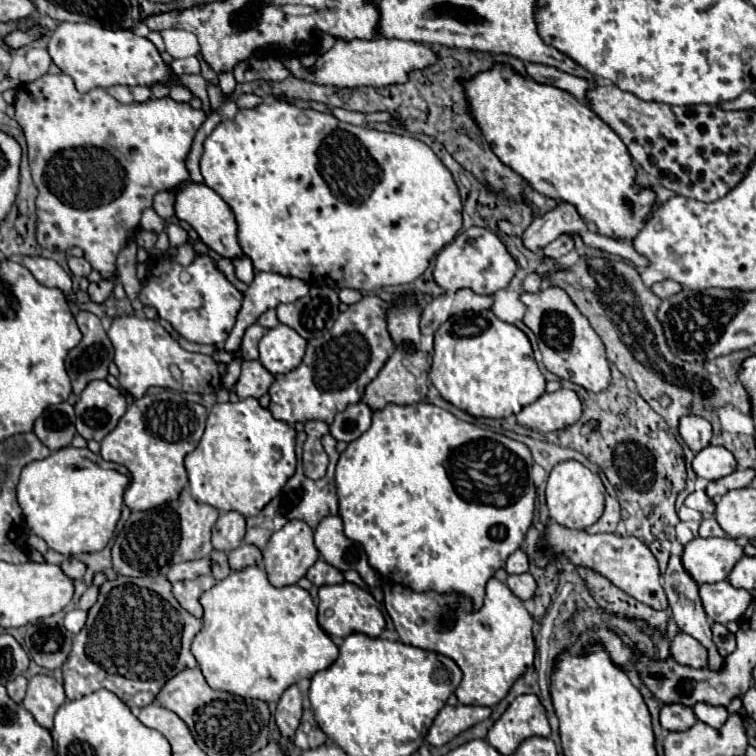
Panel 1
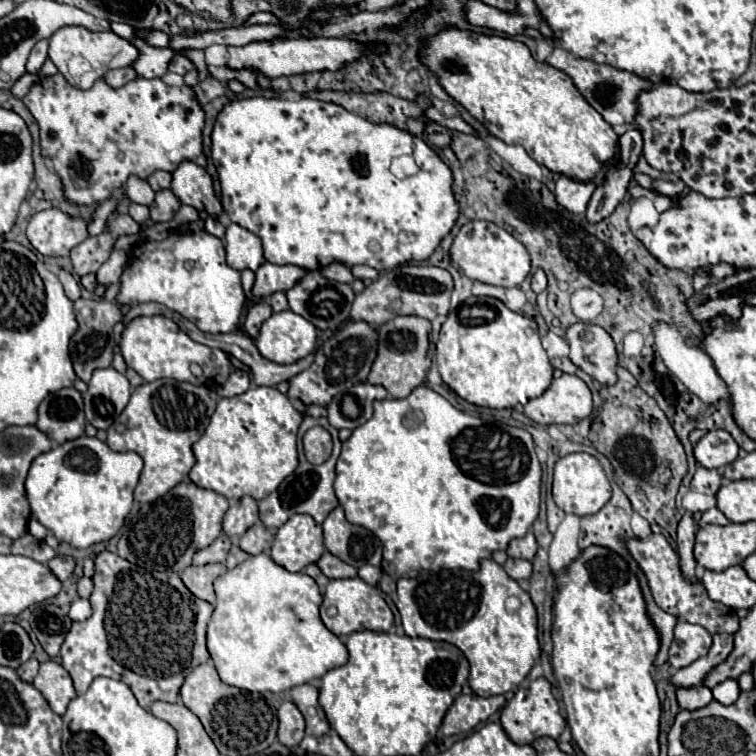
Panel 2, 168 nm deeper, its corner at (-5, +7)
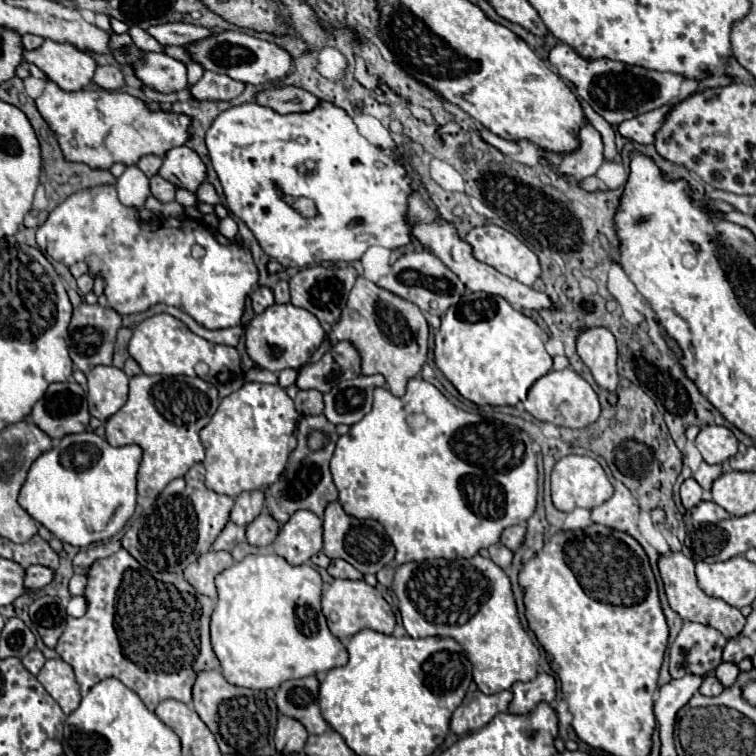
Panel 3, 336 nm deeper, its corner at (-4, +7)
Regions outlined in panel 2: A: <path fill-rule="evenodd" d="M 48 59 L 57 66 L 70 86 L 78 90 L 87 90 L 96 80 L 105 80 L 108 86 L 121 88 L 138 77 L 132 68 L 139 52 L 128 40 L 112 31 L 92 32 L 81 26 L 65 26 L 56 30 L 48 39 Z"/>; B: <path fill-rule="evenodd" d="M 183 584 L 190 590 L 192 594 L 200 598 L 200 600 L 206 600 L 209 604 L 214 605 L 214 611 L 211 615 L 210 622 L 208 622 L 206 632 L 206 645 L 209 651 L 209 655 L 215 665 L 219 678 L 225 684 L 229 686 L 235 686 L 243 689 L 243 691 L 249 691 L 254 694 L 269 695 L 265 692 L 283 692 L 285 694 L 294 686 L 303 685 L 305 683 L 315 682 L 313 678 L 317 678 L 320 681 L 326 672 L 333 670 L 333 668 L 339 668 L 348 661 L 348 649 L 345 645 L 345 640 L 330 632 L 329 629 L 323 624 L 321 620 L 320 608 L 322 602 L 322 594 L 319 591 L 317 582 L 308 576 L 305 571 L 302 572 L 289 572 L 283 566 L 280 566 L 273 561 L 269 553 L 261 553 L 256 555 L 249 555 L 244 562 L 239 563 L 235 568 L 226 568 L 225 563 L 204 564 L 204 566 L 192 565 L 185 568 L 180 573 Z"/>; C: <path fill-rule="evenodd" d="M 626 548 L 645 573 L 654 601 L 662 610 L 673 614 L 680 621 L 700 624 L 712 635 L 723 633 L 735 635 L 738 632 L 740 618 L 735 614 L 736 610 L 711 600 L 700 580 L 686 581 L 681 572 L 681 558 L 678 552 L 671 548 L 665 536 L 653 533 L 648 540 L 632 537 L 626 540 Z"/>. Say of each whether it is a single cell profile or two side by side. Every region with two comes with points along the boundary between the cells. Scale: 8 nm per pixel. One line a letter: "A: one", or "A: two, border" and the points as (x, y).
A: two, border (131, 66), (126, 65), (110, 69), (102, 78)
B: two, border (228, 569), (213, 583), (214, 605)
C: one

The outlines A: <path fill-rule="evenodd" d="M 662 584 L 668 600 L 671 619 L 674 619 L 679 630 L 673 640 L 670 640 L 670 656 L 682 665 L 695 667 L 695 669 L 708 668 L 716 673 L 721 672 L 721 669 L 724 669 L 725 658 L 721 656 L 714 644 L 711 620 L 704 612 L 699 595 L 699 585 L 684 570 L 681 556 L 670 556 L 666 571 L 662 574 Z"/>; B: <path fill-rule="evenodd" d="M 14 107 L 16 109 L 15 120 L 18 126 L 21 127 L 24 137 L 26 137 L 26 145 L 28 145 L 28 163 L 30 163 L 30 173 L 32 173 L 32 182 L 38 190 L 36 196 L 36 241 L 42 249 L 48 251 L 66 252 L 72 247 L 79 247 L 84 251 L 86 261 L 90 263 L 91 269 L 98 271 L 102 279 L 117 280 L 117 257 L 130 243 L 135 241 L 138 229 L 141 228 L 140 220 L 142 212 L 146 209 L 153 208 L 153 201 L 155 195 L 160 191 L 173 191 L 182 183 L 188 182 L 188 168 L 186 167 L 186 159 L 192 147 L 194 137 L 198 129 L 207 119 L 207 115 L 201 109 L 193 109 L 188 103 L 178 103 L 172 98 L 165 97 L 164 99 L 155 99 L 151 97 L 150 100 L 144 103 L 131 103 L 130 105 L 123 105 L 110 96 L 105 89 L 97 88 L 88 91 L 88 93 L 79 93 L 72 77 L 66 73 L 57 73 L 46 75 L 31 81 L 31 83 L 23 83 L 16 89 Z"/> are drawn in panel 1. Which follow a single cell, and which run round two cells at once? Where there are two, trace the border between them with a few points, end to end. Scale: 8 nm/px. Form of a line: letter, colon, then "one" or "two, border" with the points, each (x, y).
A: two, border (679, 632), (690, 634), (703, 646), (707, 652), (707, 667)
B: one

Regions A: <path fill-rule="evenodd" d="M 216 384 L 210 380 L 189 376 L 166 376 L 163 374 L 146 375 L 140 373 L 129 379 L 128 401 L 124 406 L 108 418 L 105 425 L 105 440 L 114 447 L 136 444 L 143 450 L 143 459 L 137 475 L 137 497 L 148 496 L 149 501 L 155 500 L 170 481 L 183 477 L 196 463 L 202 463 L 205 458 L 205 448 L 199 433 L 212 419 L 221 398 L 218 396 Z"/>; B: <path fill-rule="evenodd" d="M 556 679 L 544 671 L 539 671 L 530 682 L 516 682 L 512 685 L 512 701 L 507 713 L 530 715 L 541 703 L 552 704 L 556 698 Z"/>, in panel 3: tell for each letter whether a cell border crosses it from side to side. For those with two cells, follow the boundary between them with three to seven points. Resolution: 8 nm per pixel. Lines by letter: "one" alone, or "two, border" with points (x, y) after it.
A: one
B: one

